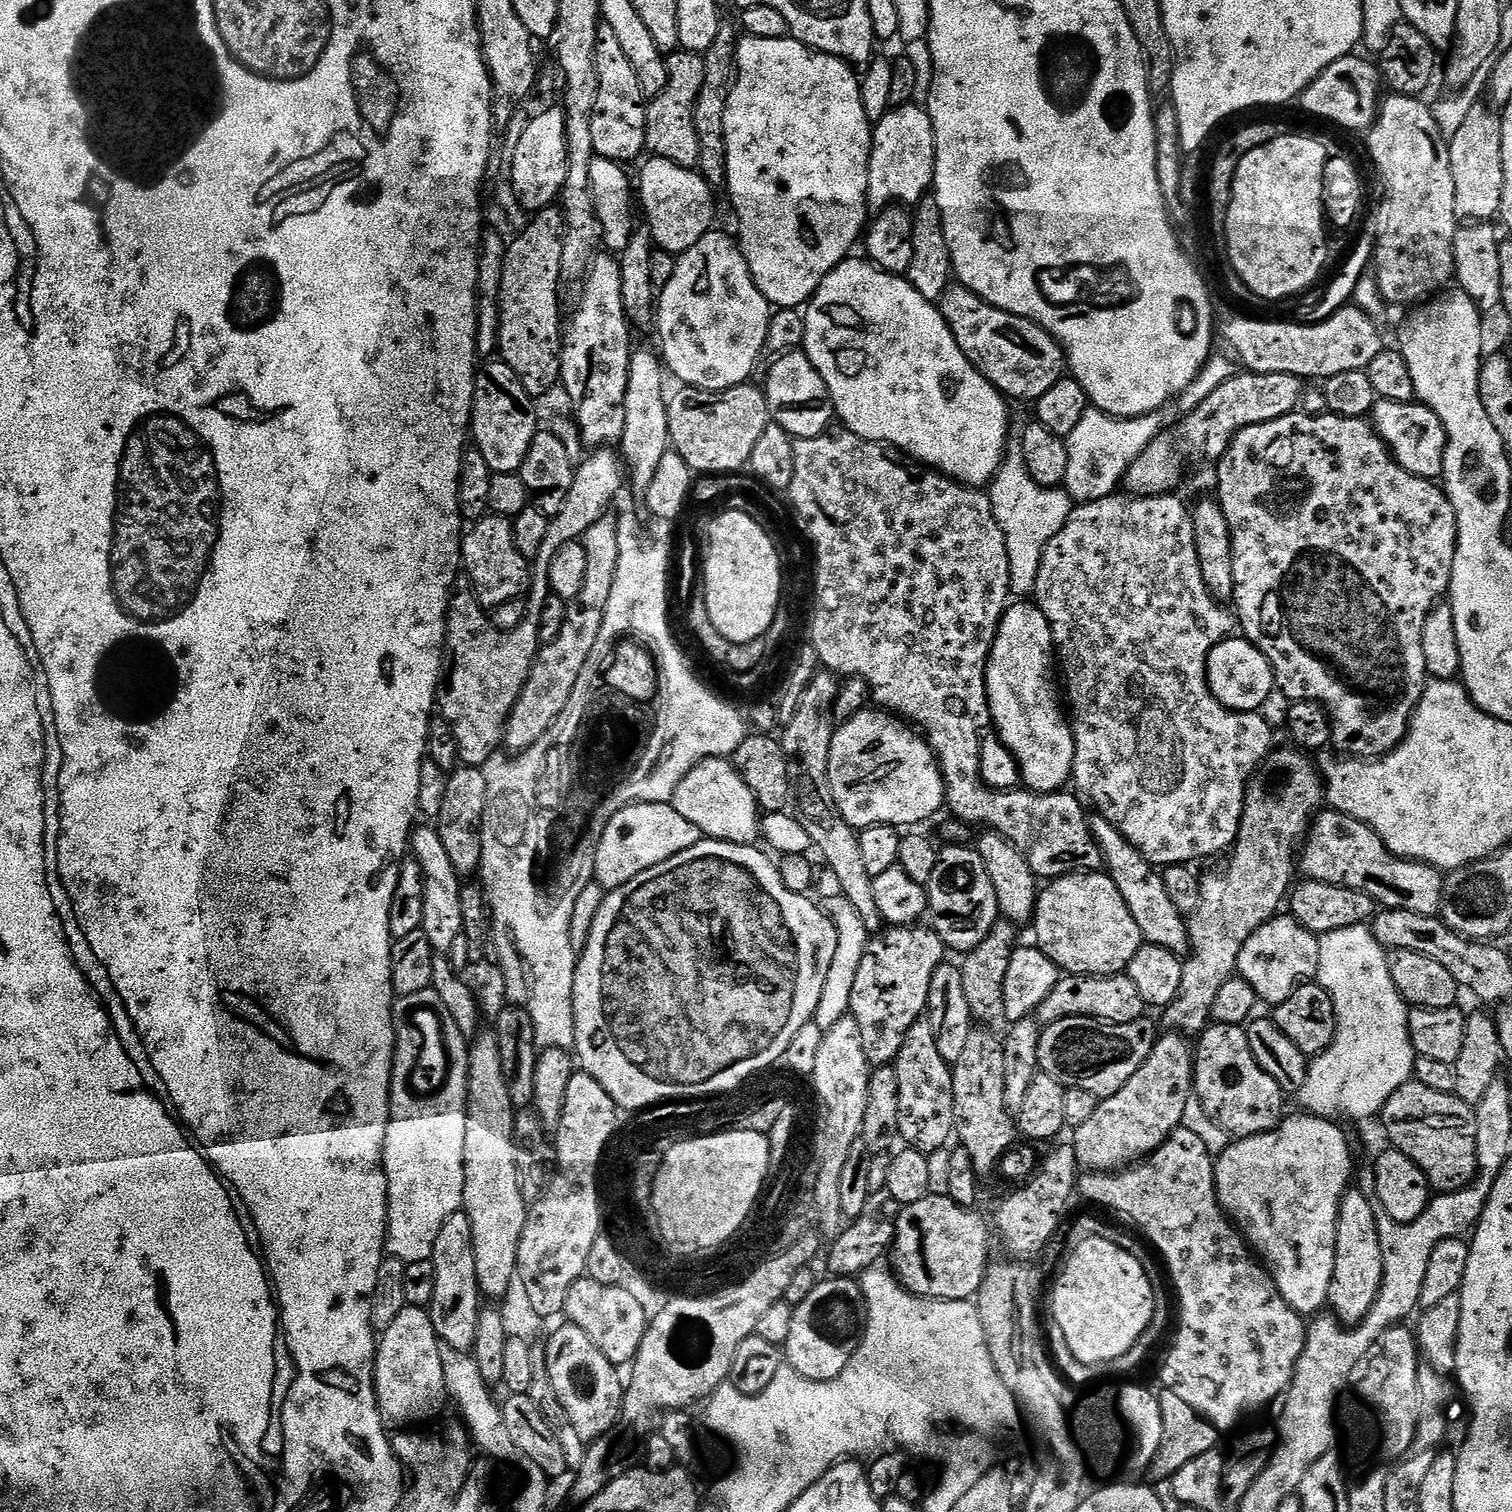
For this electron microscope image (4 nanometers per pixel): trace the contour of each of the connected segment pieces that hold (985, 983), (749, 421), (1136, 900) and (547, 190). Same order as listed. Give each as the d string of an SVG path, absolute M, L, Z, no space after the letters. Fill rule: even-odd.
M999 919L996 925L986 934L984 941L973 952L963 957L964 964L959 965L962 974L962 990L966 993L966 1006L970 1006L970 1014L977 1025L989 1030L1000 1030L1009 1023L1006 1018L1006 969L1010 966L1012 953L1018 947L1016 941L1017 925L1006 919Z
M751 383L724 392L681 387L668 400L671 447L696 474L736 474L752 459L754 445L770 423L768 400Z
M1093 815L1090 827L1096 845L1100 847L1100 859L1106 874L1112 879L1114 886L1118 886L1118 894L1126 898L1126 906L1130 906L1130 914L1134 914L1134 922L1138 922L1138 930L1142 930L1145 941L1177 954L1187 953L1190 948L1188 921L1178 907L1170 902L1164 889L1163 875L1104 816Z
M563 107L548 108L545 112L533 115L528 121L518 146L511 149L512 191L516 193L516 202L525 213L535 214L544 208L553 207L560 199L560 191L566 182L566 126Z

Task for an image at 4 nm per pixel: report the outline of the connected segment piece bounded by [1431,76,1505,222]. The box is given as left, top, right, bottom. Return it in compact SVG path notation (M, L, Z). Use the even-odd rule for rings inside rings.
M1476 77L1462 93L1444 98L1431 105L1433 115L1469 112L1448 142L1450 168L1454 181L1454 208L1459 219L1468 222L1486 222L1497 217L1500 211L1505 172L1502 166L1501 119L1482 111L1473 110L1478 98L1483 97L1484 82Z

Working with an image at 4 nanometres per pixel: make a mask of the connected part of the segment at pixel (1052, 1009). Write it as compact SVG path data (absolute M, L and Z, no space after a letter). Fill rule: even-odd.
M1126 974L1118 976L1070 976L1061 975L1060 980L1046 994L1034 1013L1037 1024L1047 1026L1067 1016L1085 1016L1101 1020L1107 1024L1125 1024L1141 1019L1145 1015L1146 1005L1142 994L1138 994L1138 986L1130 982Z

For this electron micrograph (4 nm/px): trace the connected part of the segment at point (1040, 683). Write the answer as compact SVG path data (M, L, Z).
M1032 602L1009 603L1004 609L1004 617L1000 619L1000 629L996 631L996 640L988 656L988 705L992 711L996 735L1008 747L1016 765L1020 767L1023 787L1033 792L1061 791L1072 778L1076 743L1072 737L1069 717L1062 707L1057 681L1056 684L1052 681L1052 668L1054 672L1054 645L1046 614L1042 614L1042 610Z

